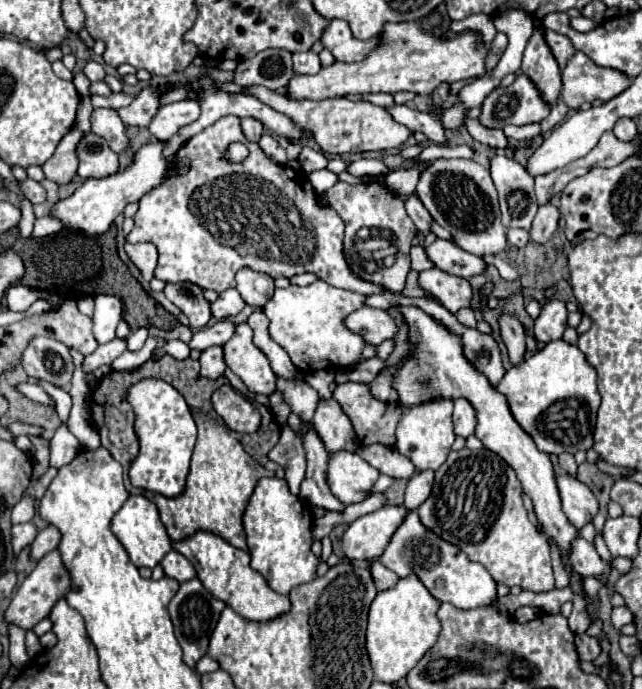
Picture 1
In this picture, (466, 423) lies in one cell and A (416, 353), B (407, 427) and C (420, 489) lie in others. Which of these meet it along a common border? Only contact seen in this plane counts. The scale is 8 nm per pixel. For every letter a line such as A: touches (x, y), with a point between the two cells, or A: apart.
A: touches (472, 407)
B: touches (452, 420)
C: apart

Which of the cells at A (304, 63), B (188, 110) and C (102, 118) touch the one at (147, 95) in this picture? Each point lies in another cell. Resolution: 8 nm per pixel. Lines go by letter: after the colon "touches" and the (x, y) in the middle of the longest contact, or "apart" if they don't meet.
A: apart
B: touches (154, 116)
C: touches (121, 119)

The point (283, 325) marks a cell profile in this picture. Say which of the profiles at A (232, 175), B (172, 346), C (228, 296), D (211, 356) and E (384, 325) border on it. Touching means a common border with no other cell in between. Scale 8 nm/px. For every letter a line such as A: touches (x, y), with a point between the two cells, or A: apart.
A: touches (341, 287)
B: apart
C: apart
D: apart
E: touches (353, 331)

